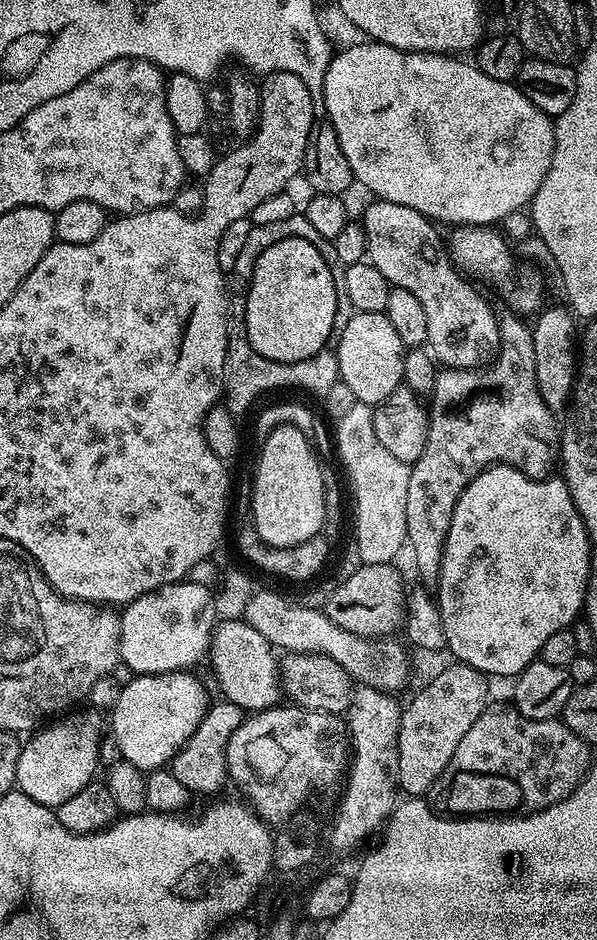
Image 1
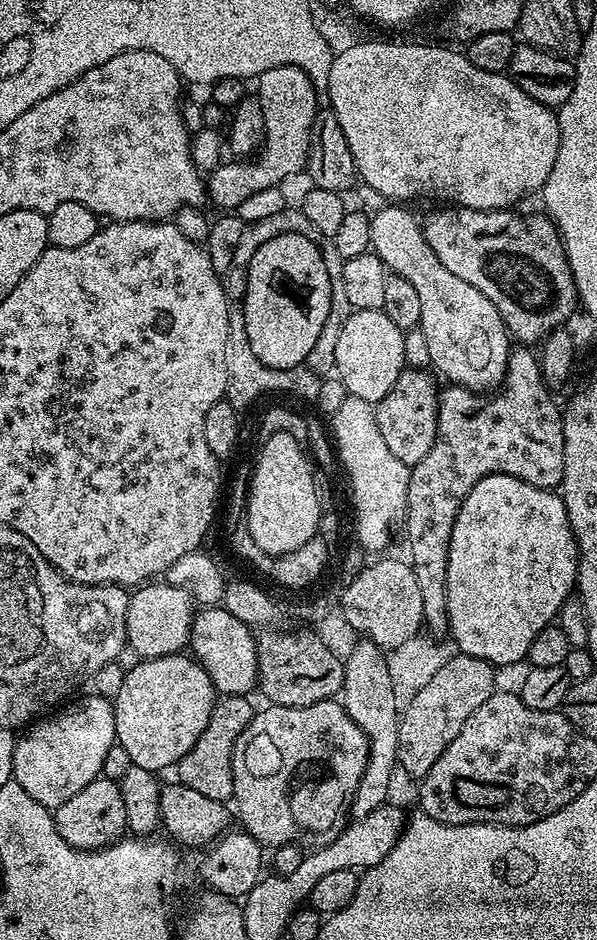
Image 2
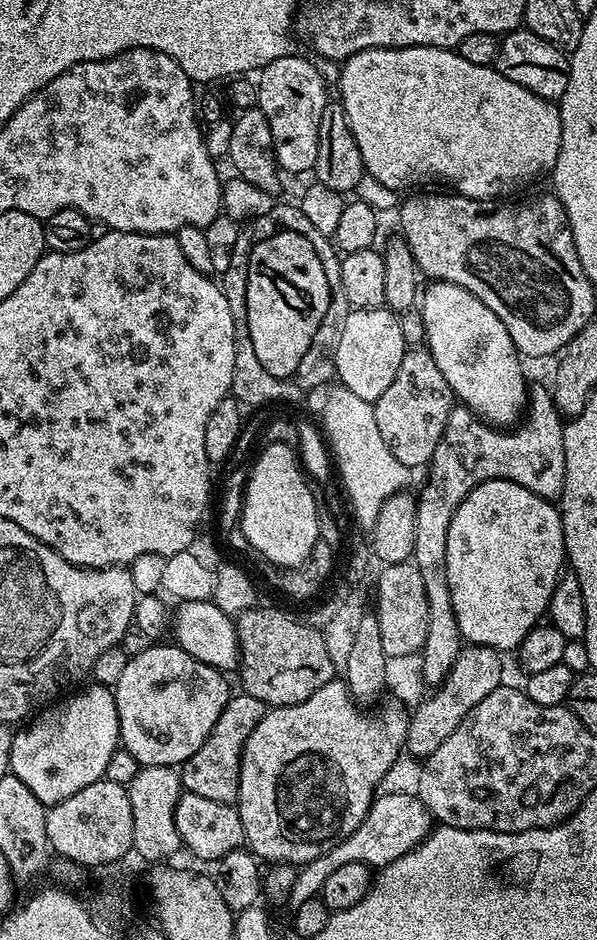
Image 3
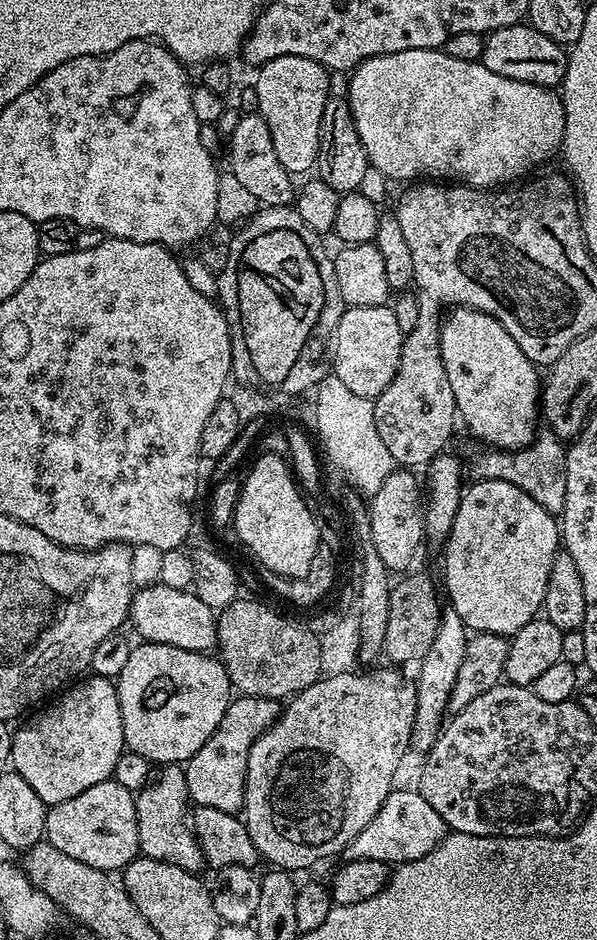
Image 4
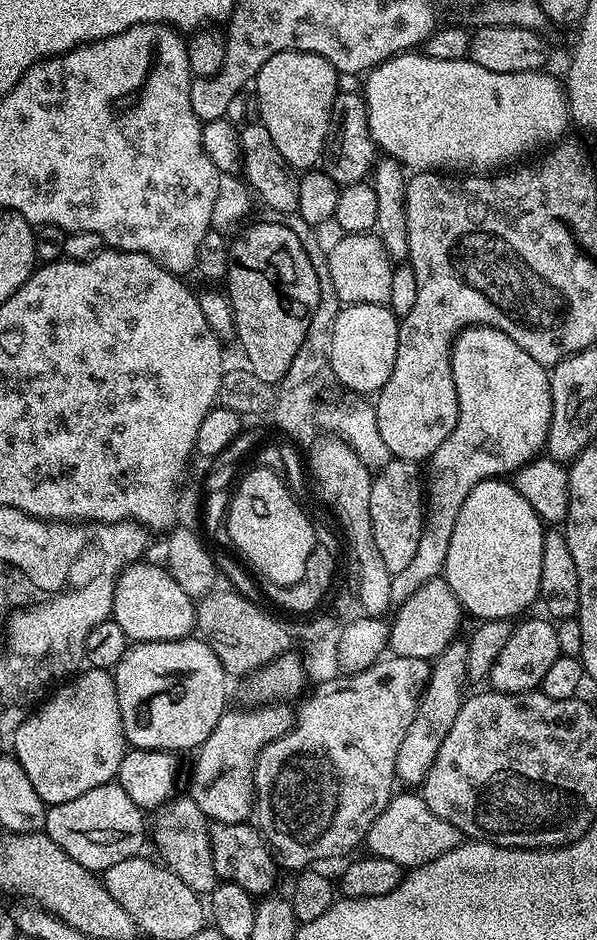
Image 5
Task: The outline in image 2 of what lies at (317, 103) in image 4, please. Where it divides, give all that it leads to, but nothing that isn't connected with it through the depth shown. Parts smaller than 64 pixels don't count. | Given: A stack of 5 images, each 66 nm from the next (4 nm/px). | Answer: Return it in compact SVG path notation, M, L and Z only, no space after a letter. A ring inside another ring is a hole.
M274 66L274 70L266 70L259 76L258 84L258 99L264 119L264 143L255 158L232 162L236 164L221 163L220 167L207 177L207 199L213 200L220 210L234 210L239 204L246 202L250 194L277 187L286 174L304 170L308 162L308 151L317 127L316 87L302 69L294 66Z

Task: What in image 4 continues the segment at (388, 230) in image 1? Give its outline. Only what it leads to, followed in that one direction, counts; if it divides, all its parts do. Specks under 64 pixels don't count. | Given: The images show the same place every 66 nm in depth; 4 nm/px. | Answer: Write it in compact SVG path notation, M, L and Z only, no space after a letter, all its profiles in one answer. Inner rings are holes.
M453 307L443 317L440 325L440 349L442 350L442 366L446 366L446 378L450 378L450 390L454 390L454 402L459 419L468 427L472 436L481 440L481 445L488 448L511 450L525 448L538 435L536 416L538 420L538 405L542 400L542 376L537 365L532 363L526 354L506 334L506 326L490 314L482 314L473 308Z

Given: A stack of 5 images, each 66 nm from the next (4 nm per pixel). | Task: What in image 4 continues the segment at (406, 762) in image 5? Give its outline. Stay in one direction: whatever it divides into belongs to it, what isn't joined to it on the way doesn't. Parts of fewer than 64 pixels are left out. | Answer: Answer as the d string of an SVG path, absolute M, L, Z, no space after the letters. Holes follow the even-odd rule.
M448 606L441 611L438 634L434 642L430 642L430 650L418 662L420 668L414 677L416 686L416 705L414 706L414 726L412 727L412 742L410 745L413 753L427 754L438 742L440 733L449 715L450 694L454 690L454 681L458 678L458 669L462 666L462 658L466 658L466 646L470 629L462 622L460 615Z

